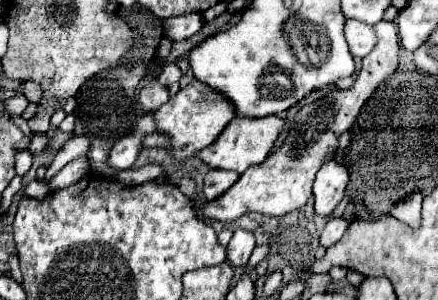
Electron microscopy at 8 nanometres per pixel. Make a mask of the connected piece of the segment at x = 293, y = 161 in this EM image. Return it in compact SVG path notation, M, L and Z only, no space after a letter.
M381 21L375 25L375 31L377 31L379 41L377 41L375 49L367 57L363 57L363 67L359 71L355 87L351 87L347 91L327 91L325 99L305 105L299 111L295 127L289 131L285 145L281 145L281 149L277 153L269 155L261 165L249 167L239 177L239 181L235 185L231 185L221 197L217 197L213 201L205 201L205 203L199 201L195 181L187 179L187 177L181 177L177 181L173 181L169 177L157 177L155 183L177 185L191 199L191 205L193 205L199 219L213 219L213 221L223 221L223 223L235 221L237 217L241 217L249 211L279 217L279 215L285 215L289 211L303 207L307 203L307 199L313 195L313 181L315 181L317 171L321 169L321 165L325 161L335 157L341 133L345 133L353 127L365 101L397 69L399 49L401 49L397 25L393 21Z

